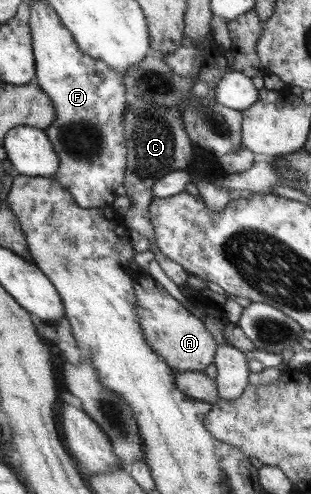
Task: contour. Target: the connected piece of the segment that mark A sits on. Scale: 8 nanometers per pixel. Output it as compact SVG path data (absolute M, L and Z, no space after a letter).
M144 273L134 277L137 297L137 316L140 317L141 329L154 353L164 359L176 371L204 372L207 366L215 362L219 347L216 338L210 336L210 331L204 328L201 317L192 316L178 300L174 300L168 291L153 277Z

